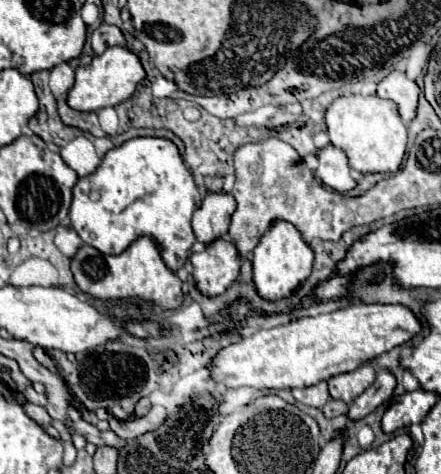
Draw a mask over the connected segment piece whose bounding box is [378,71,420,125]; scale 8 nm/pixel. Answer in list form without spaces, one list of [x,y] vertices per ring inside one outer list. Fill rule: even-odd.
[[[392,71],[378,83],[378,97],[390,99],[398,105],[404,125],[408,125],[416,117],[418,95],[420,87],[412,79],[408,79],[402,71]]]

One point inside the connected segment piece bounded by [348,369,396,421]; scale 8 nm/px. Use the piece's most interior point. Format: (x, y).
(382, 388)

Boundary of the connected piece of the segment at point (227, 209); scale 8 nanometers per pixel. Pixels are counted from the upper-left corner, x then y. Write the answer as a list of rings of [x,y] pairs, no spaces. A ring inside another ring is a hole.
[[[208,193],[200,209],[194,213],[192,229],[196,239],[202,243],[212,243],[228,233],[230,217],[236,211],[236,201],[230,193]]]

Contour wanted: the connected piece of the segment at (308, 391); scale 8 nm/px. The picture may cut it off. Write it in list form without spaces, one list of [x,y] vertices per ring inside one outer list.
[[[326,381],[318,383],[318,385],[312,385],[312,387],[304,387],[304,389],[292,389],[292,395],[294,395],[296,401],[300,401],[304,405],[318,407],[318,409],[322,409],[324,403],[330,399]]]

